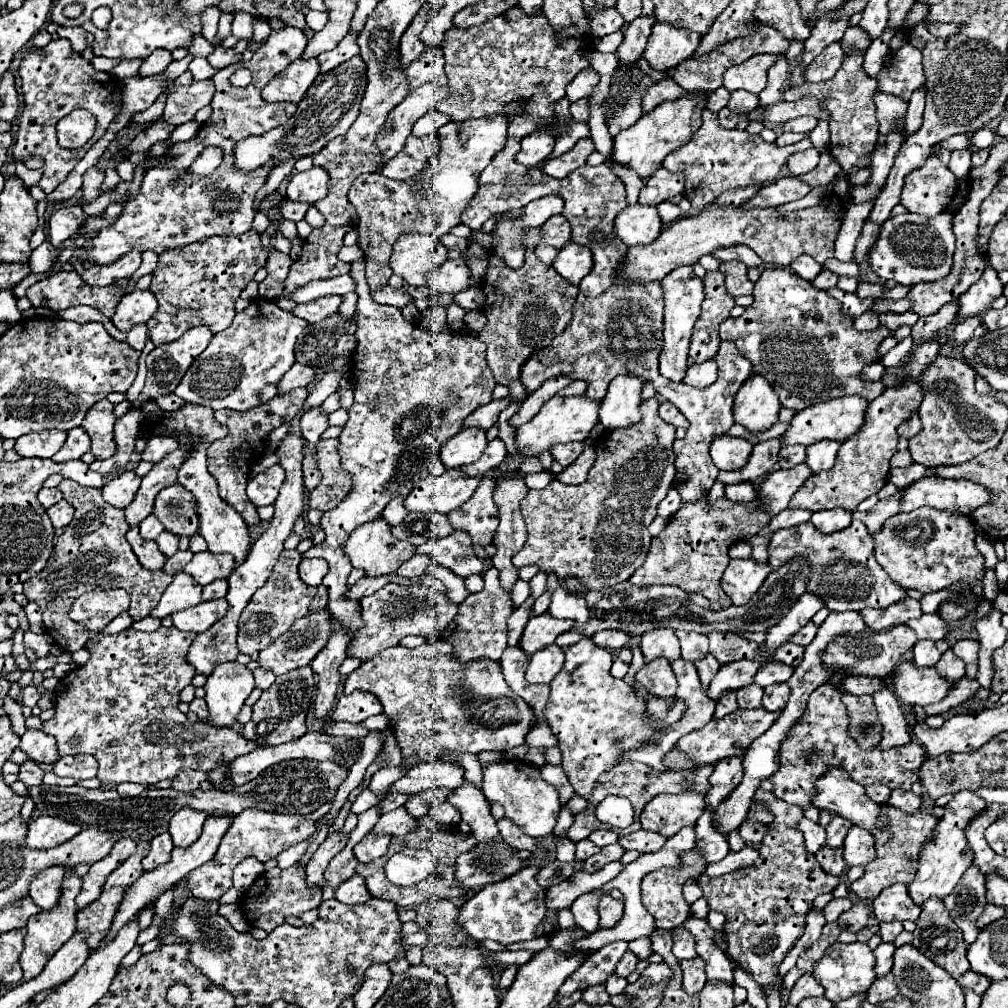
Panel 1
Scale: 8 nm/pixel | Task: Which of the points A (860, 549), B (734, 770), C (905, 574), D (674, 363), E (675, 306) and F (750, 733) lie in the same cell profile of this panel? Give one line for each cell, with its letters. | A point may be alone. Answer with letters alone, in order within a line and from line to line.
A
B
C
D E
F

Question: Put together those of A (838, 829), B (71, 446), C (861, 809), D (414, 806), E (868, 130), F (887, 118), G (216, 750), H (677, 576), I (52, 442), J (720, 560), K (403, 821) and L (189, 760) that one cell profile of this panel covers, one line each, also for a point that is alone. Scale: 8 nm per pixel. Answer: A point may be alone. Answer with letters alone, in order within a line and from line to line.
A
B
C
D
E
F
G L
H J
I
K

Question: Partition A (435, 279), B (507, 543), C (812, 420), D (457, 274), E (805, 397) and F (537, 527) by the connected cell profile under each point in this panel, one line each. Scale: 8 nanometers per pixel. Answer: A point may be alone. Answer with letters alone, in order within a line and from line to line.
A D
B
C
E
F

